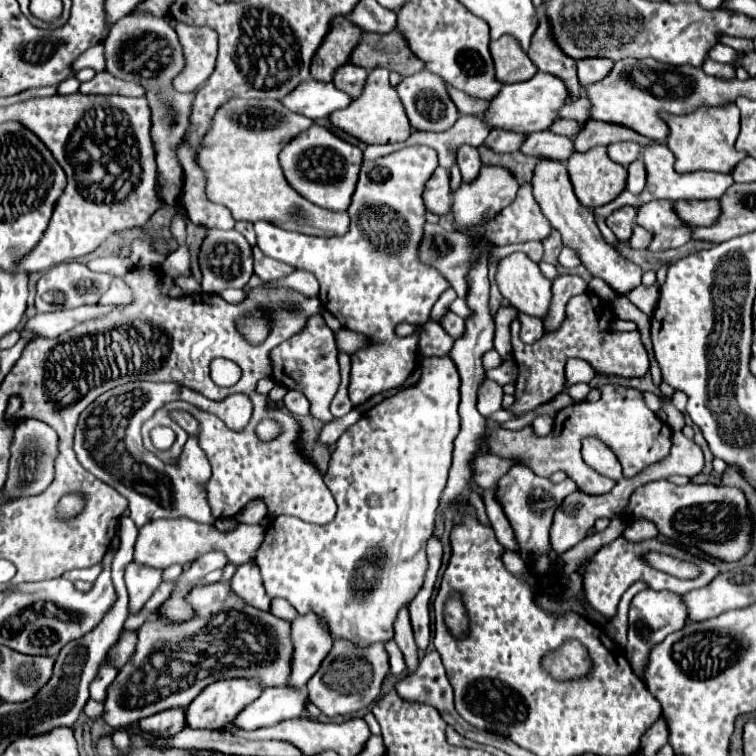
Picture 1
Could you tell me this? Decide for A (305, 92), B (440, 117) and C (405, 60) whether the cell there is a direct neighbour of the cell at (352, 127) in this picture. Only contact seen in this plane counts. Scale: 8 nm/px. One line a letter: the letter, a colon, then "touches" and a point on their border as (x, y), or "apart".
A: touches (341, 109)
B: touches (403, 108)
C: touches (380, 67)

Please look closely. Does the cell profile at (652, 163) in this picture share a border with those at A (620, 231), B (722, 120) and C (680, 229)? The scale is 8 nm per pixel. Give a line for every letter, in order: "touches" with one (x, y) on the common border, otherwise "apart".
A: touches (621, 207)
B: touches (692, 170)
C: touches (655, 199)

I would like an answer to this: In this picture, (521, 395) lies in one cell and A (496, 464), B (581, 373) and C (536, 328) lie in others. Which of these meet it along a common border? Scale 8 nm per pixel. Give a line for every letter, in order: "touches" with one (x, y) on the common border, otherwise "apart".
A: apart
B: touches (579, 358)
C: touches (521, 339)

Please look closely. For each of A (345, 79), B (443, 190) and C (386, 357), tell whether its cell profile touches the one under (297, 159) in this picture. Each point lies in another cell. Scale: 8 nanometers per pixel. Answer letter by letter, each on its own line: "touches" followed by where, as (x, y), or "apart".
A: apart
B: apart
C: touches (355, 185)

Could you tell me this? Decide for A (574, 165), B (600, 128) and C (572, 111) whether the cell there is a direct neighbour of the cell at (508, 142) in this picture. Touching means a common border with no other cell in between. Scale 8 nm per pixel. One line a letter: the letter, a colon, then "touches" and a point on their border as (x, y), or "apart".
A: apart
B: apart
C: apart

